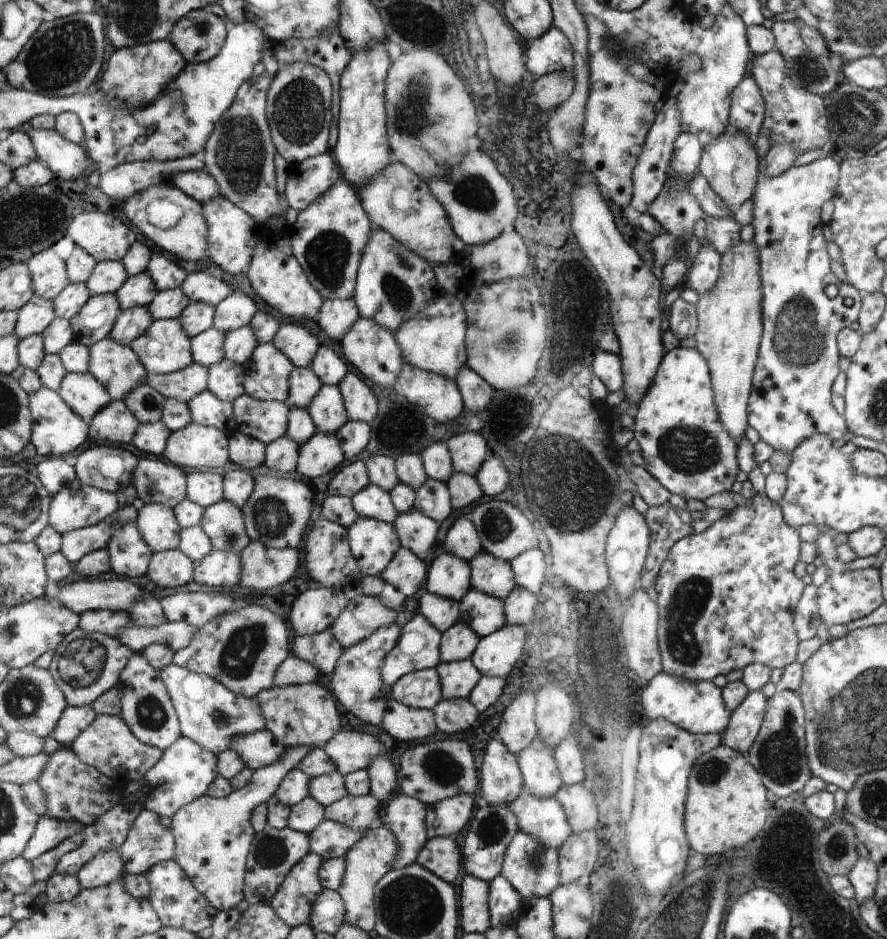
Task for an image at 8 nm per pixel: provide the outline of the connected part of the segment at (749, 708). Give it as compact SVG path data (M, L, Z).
M762 690L748 692L742 704L732 712L729 728L723 734L724 744L736 752L748 752L758 736L765 710L766 697Z

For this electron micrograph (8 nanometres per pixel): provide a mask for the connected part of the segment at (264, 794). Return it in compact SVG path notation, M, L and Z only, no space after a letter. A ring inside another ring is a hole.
M306 747L284 749L284 754L270 766L254 770L246 788L235 790L227 797L204 795L184 806L173 818L177 837L177 861L194 880L196 888L219 910L238 908L245 899L246 860L255 831L251 816L258 804L266 804L278 790L284 776L306 759Z

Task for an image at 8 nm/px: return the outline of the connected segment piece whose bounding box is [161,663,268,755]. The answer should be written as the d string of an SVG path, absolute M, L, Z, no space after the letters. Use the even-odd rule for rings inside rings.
M174 663L164 668L161 676L165 680L166 688L169 688L170 696L173 696L185 735L202 744L204 748L212 750L214 754L219 755L232 749L238 736L250 736L268 728L256 696L246 698L232 692L213 676L192 672L189 668L180 668Z

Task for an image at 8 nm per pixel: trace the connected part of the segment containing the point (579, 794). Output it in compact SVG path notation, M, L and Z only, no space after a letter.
M564 784L555 794L568 814L573 832L584 832L600 824L601 809L596 794L584 784Z

